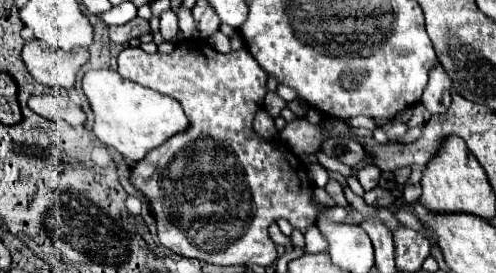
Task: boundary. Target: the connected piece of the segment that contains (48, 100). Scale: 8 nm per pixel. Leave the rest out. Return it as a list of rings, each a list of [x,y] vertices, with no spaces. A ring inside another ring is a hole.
[[[33,95],[29,99],[31,111],[35,111],[41,117],[47,117],[51,121],[67,121],[73,127],[79,127],[85,123],[83,109],[73,103],[69,97],[63,95]]]

